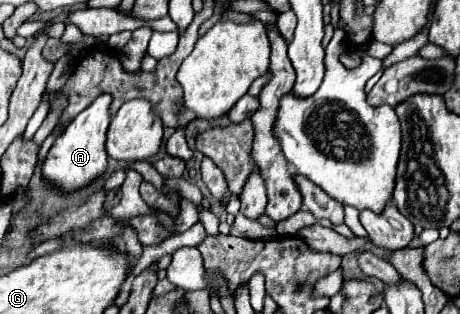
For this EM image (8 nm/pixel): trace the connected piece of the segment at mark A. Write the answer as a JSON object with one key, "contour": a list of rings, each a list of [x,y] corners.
{"contour":[[[107,93],[99,95],[93,101],[93,105],[89,105],[85,111],[77,115],[77,119],[71,121],[71,125],[63,131],[63,135],[55,141],[55,145],[47,153],[47,159],[43,163],[45,179],[49,179],[53,185],[57,185],[63,191],[75,191],[105,173],[107,167],[105,135],[111,121],[109,105],[111,105],[111,95]]]}

